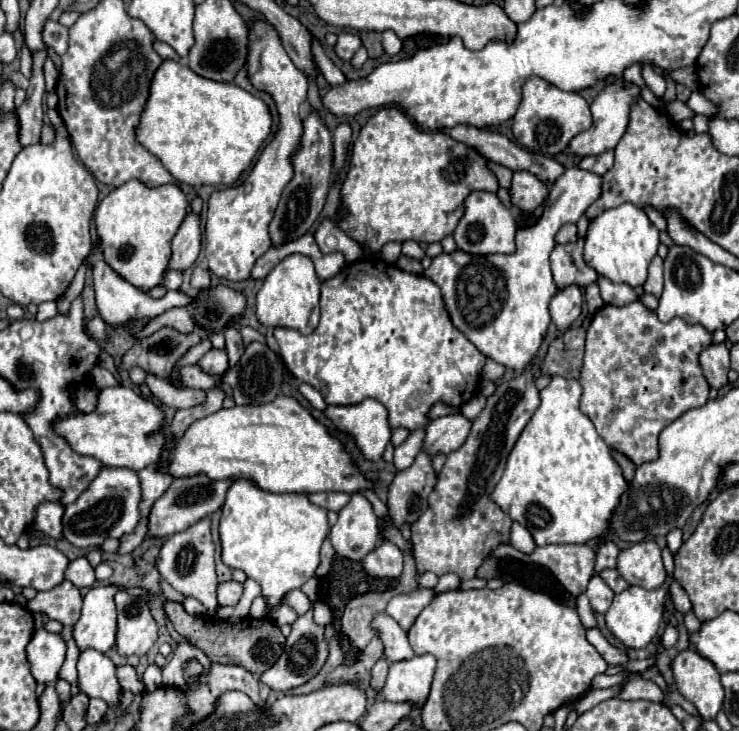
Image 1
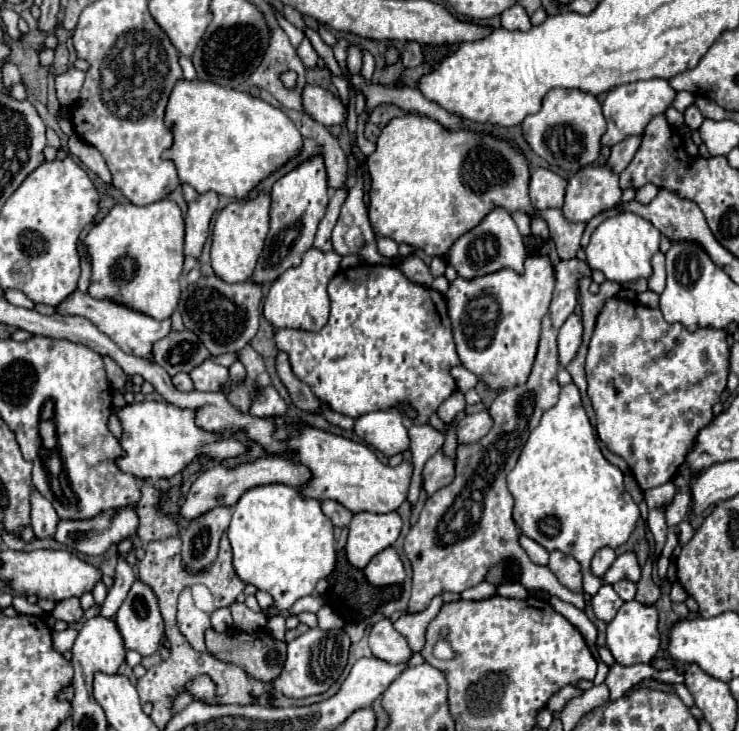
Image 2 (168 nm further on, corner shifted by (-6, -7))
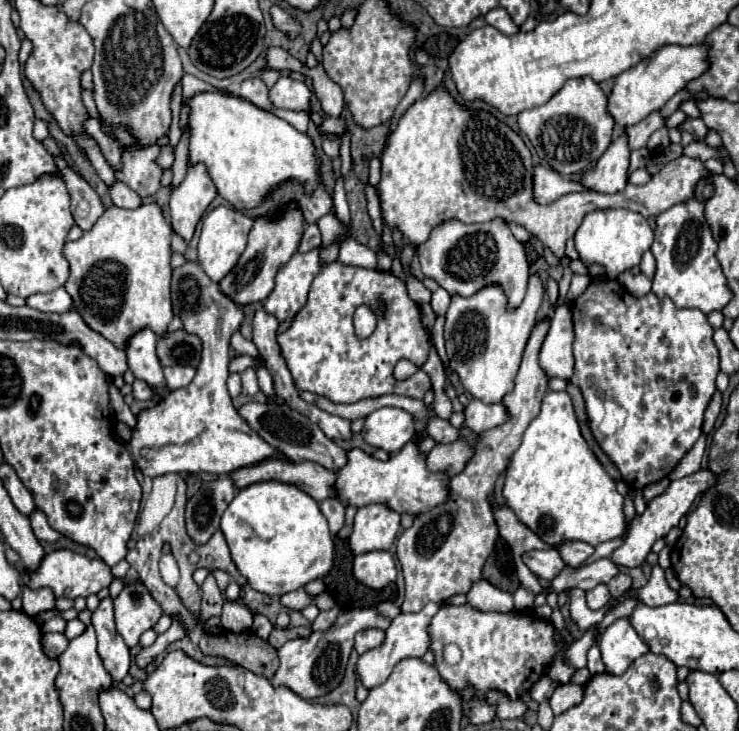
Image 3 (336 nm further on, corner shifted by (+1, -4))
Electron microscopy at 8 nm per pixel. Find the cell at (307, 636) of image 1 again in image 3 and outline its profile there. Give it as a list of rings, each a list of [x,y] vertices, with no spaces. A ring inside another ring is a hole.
[[[369,607],[369,609],[345,609],[345,611],[341,611],[337,615],[337,621],[329,629],[317,631],[317,633],[313,631],[309,637],[291,639],[291,641],[287,641],[279,649],[279,661],[281,661],[281,665],[279,665],[277,673],[273,675],[271,683],[275,687],[285,685],[285,687],[289,687],[293,693],[297,693],[303,699],[313,699],[313,697],[329,693],[343,679],[345,669],[341,669],[341,663],[345,665],[347,659],[349,659],[349,653],[351,653],[351,647],[353,647],[353,635],[357,631],[371,629],[371,627],[387,629],[389,621],[391,619],[381,617],[373,607]]]

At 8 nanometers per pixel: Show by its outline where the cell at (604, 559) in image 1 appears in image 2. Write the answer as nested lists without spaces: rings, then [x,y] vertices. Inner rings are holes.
[[[600,548],[596,554],[594,554],[594,558],[592,558],[592,572],[596,574],[596,576],[604,576],[604,572],[610,568],[610,564],[614,562],[614,558],[616,558],[616,552],[612,550],[612,548]]]

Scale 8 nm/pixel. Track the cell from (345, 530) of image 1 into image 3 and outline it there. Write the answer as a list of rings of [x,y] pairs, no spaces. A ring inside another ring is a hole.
[[[367,505],[357,509],[353,531],[349,535],[349,549],[353,555],[367,551],[387,551],[399,529],[399,513],[385,505]]]

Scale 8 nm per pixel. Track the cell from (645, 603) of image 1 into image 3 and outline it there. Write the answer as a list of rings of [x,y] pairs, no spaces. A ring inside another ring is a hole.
[[[627,617],[613,621],[599,639],[601,657],[607,673],[623,675],[627,667],[641,655],[649,653],[649,645],[637,635]]]

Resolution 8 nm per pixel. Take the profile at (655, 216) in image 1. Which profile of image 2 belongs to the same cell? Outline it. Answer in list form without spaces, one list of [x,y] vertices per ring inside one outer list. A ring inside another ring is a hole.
[[[646,184],[646,186],[642,186],[638,192],[636,192],[636,200],[638,202],[642,202],[642,204],[648,204],[654,196],[656,196],[656,192],[658,192],[658,188],[654,186],[654,184]]]

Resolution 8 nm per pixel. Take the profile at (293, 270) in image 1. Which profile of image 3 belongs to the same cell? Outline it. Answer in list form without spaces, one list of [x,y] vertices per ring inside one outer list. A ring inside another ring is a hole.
[[[319,249],[307,253],[295,253],[275,277],[275,289],[265,299],[265,311],[279,323],[289,321],[307,303],[307,293],[315,275],[323,271]]]

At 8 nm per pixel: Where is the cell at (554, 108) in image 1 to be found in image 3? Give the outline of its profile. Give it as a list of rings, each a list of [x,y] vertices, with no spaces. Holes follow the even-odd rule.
[[[591,77],[569,79],[545,105],[519,113],[521,133],[529,137],[541,161],[561,175],[593,167],[611,143],[613,125],[611,115],[607,115],[607,95]]]

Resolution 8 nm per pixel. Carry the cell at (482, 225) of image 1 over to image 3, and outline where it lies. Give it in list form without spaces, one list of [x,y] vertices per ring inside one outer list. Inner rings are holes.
[[[491,219],[487,223],[461,223],[447,221],[435,227],[429,241],[417,247],[419,263],[427,277],[435,279],[451,295],[469,297],[487,283],[499,283],[507,297],[509,307],[517,307],[527,291],[529,263],[523,245],[513,237],[509,225],[503,219]]]

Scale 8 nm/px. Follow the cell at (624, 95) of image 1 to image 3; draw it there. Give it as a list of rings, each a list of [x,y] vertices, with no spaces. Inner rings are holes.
[[[667,45],[653,53],[643,63],[623,71],[615,77],[613,91],[607,97],[607,111],[615,119],[617,125],[629,127],[643,121],[653,111],[659,111],[675,93],[679,93],[687,81],[699,77],[707,69],[707,47],[705,45]]]

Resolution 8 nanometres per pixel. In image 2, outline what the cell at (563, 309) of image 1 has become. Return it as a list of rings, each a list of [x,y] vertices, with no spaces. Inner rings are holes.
[[[570,314],[570,318],[562,324],[558,334],[558,360],[560,366],[568,366],[582,346],[582,318]]]

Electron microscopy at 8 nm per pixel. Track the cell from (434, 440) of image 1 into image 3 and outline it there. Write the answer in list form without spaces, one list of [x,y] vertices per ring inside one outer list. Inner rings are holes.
[[[471,399],[471,403],[465,407],[465,423],[463,427],[471,429],[473,433],[487,431],[491,427],[497,427],[499,423],[507,421],[507,409],[501,403],[489,405],[479,399]]]

